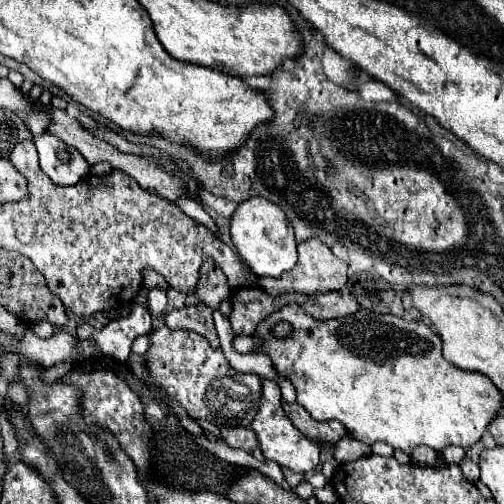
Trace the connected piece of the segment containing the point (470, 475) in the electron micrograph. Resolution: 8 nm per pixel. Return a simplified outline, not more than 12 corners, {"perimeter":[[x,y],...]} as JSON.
{"perimeter":[[461,461],[459,469],[471,483],[479,481],[479,465]]}

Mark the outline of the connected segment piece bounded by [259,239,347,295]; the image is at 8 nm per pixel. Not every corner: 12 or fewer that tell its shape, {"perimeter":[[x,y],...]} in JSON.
{"perimeter":[[319,239],[297,245],[299,259],[269,295],[327,293],[347,285],[347,263]]}

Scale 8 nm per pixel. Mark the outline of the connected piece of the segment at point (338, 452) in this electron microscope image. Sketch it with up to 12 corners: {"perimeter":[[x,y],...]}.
{"perimeter":[[343,437],[333,445],[335,459],[347,463],[371,455],[371,447]]}

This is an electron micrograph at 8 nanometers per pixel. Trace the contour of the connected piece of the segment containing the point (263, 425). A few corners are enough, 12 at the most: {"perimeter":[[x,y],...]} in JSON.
{"perimeter":[[263,377],[251,423],[267,461],[295,473],[319,465],[319,445],[287,419],[277,381]]}

